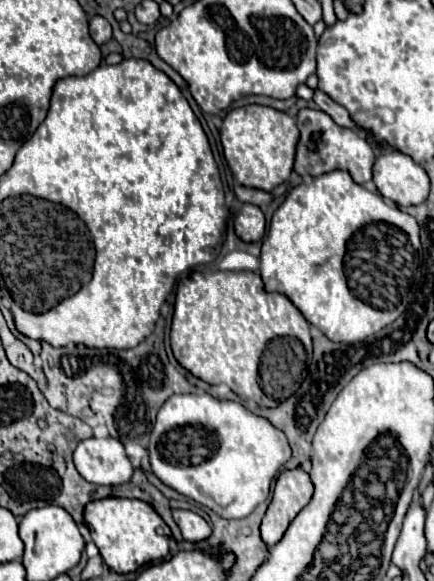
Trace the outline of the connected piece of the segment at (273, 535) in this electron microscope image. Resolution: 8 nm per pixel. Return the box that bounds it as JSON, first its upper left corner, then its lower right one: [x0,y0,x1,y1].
[261,467,313,547]

